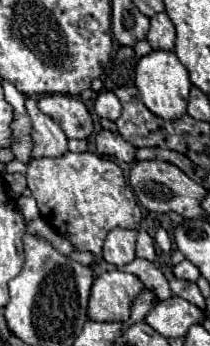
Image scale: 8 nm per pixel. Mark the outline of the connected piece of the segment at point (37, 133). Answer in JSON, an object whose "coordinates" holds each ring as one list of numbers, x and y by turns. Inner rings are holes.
{"coordinates":[[27,99,27,111,33,121,33,157,63,157,67,153,67,137,63,129,51,117,39,111,37,101]]}

